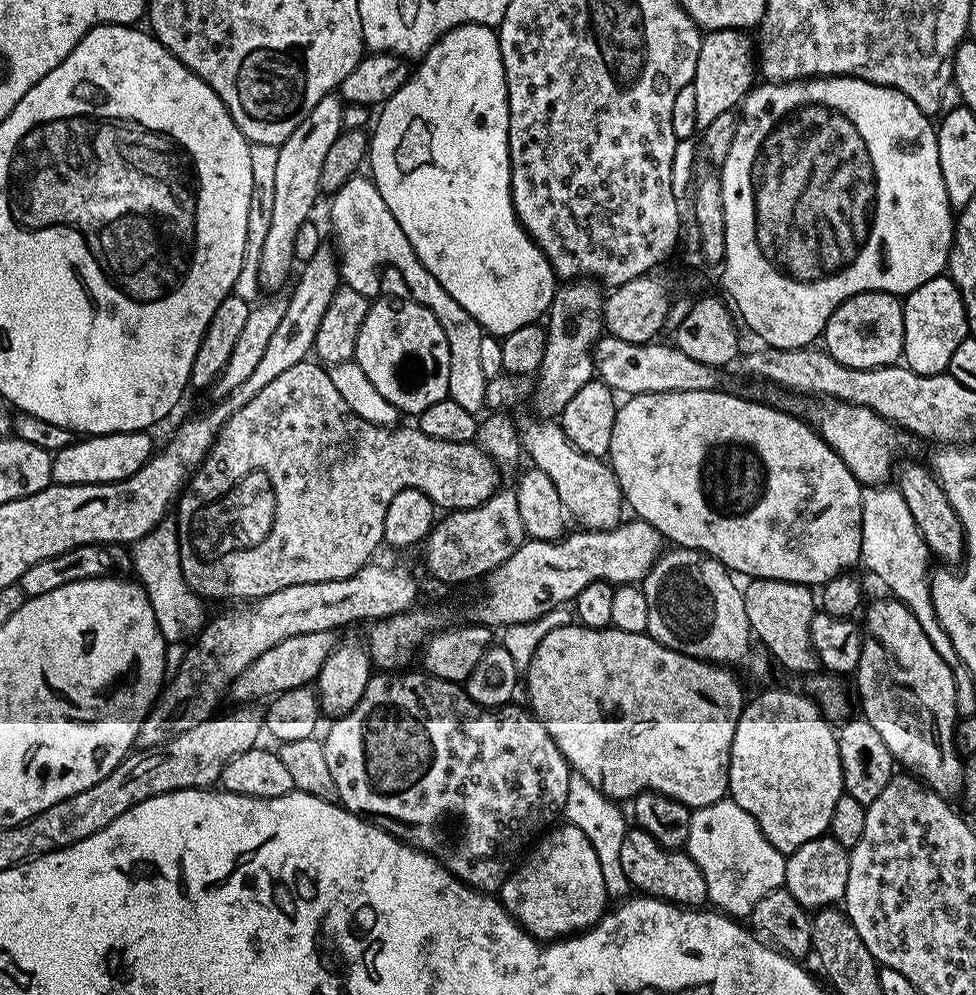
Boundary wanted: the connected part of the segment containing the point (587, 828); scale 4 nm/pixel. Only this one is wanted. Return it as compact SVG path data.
M575 774L569 775L563 819L578 826L578 830L582 830L582 834L590 838L590 846L594 846L594 854L598 854L598 866L602 866L602 882L606 882L606 890L612 898L624 898L630 892L626 870L622 870L622 838L626 838L630 820L626 812L624 817L624 812L620 808L623 807L617 801L594 790L594 786L586 782L586 778Z

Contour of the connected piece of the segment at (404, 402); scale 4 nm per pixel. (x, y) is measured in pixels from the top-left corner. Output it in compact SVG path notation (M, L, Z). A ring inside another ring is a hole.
M397 296L373 299L362 330L358 330L354 359L362 366L366 378L374 382L378 394L401 413L418 414L434 406L434 402L448 399L450 346L438 318L418 302Z

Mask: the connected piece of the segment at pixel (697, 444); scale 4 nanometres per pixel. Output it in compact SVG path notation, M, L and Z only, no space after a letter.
M725 390L711 392L663 392L662 394L638 394L629 396L616 409L614 434L610 434L610 450L606 457L612 466L612 473L618 478L620 494L625 505L633 508L635 515L644 520L654 530L658 530L665 541L682 548L692 548L711 556L733 573L741 572L744 578L761 580L785 580L795 584L822 586L836 576L843 576L855 564L861 563L862 546L862 485L842 462L839 456L811 423L799 420L788 412L779 412L768 404L755 404L740 396L731 396Z

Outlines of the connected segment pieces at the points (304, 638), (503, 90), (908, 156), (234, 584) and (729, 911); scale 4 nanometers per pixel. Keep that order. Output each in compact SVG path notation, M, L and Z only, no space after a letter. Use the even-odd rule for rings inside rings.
M336 632L294 634L294 638L286 638L286 642L278 642L278 646L254 658L254 662L250 662L250 666L246 666L246 670L242 670L242 674L238 674L238 678L232 682L230 696L236 699L237 705L248 706L260 702L256 700L275 698L281 692L307 688L316 681L326 658L335 650L337 643Z
M461 24L459 28L452 28L445 36L440 37L436 45L429 48L417 64L420 65L417 68L415 65L407 82L379 109L380 117L377 120L375 117L366 161L367 167L372 167L370 178L376 183L378 194L382 194L382 202L390 206L390 214L398 218L402 234L410 238L410 246L414 246L414 254L418 254L422 266L426 266L426 270L430 270L430 274L434 274L438 282L442 282L446 294L450 294L450 298L454 298L454 302L458 302L458 306L462 306L466 314L474 317L485 333L503 338L506 334L514 334L514 330L521 326L537 323L547 313L558 287L558 277L546 254L542 254L540 247L528 237L528 231L520 225L514 210L512 163L508 153L508 79L504 73L497 29L486 24Z
M817 76L807 80L757 83L742 101L734 143L718 171L722 186L722 214L726 214L726 254L722 271L727 299L734 305L743 327L745 324L769 348L815 345L830 314L834 314L842 302L863 292L891 292L893 296L903 298L947 269L954 235L954 210L946 198L946 186L942 182L936 128L929 116L898 90L853 76Z
M311 359L298 362L298 366L290 366L283 374L278 374L274 382L262 386L250 402L242 405L236 413L222 426L222 430L212 443L212 449L206 454L204 461L191 473L186 487L178 497L174 508L174 523L178 534L178 546L182 558L182 574L186 582L201 598L212 600L236 600L232 602L255 602L266 594L274 594L274 590L286 590L286 586L298 586L306 582L334 582L342 578L350 578L359 568L373 559L376 547L384 544L384 523L386 510L398 490L413 488L422 490L436 503L437 509L455 510L458 508L477 508L482 502L495 494L497 461L491 460L476 443L442 442L438 438L430 438L422 434L419 427L400 428L393 426L383 428L374 426L346 406L342 402L342 394L328 380L328 368L313 362Z
M731 798L695 809L690 818L686 851L706 878L708 899L713 909L733 918L751 917L754 906L774 890L784 887L786 856L762 834L758 822Z

